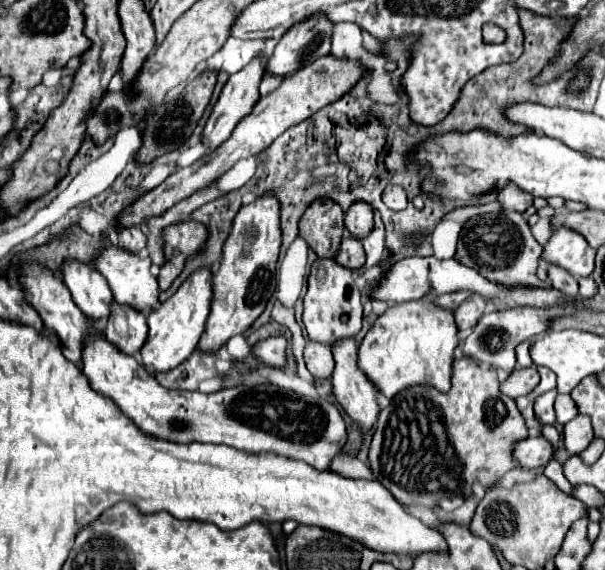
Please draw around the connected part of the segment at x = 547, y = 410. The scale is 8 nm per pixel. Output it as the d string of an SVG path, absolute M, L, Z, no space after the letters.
M552 389L540 397L536 397L534 401L534 413L540 417L542 423L556 423L556 411L554 411L554 399L556 399L558 391Z

